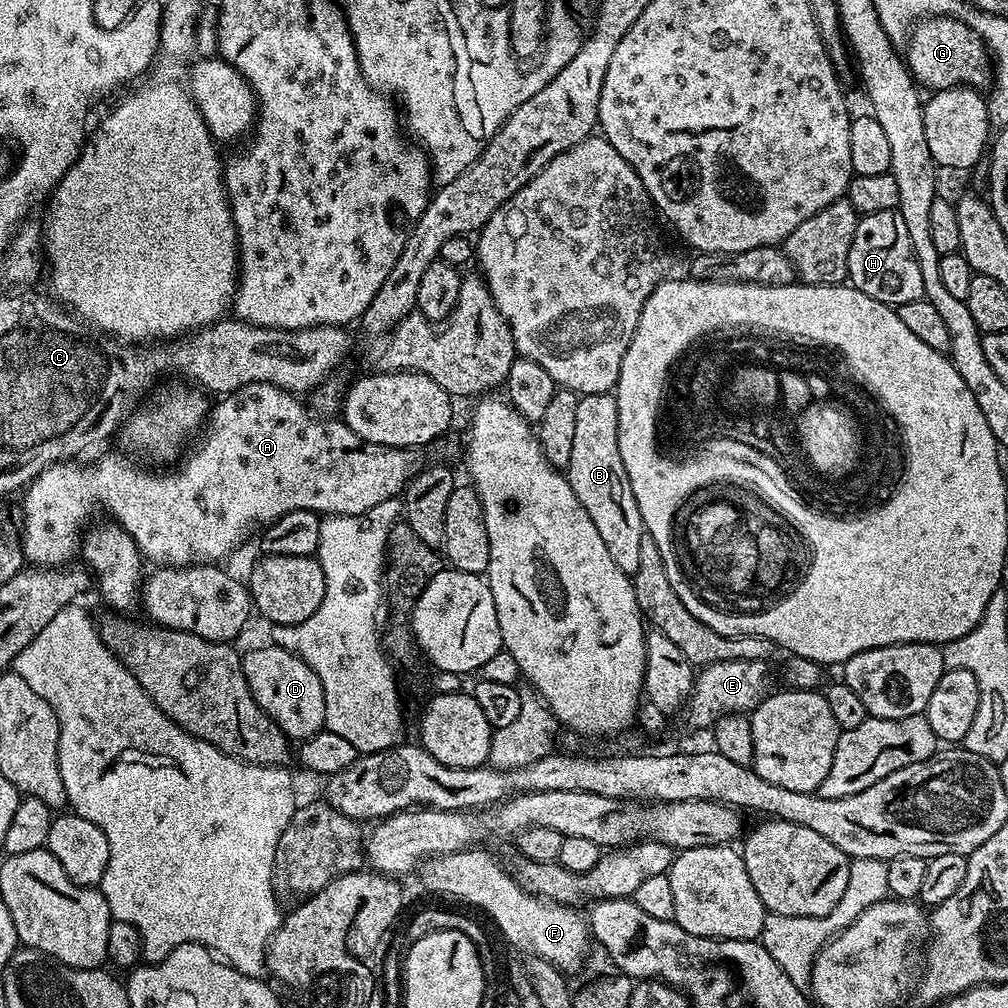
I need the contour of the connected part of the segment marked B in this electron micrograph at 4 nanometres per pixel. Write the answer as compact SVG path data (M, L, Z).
M612 392L580 396L578 418L574 421L574 442L570 446L570 454L566 461L566 475L574 494L578 494L578 502L582 502L594 526L598 526L598 534L602 534L602 542L606 542L610 558L618 562L618 570L635 574L638 570L644 523L640 517L638 502L634 502L634 494L626 478L626 466L622 466L622 454L618 450L618 402Z

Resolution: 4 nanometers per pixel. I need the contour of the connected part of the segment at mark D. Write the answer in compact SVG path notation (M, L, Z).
M267 647L252 648L243 653L242 670L246 674L246 682L258 706L283 730L285 736L296 742L308 740L324 728L326 698L322 694L322 682L318 682L318 674L314 674L314 670L310 670L310 666L306 666L306 662L299 660L293 652Z

